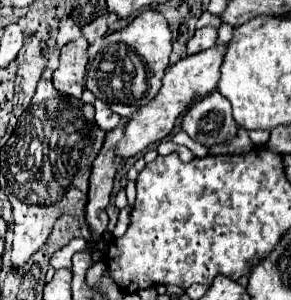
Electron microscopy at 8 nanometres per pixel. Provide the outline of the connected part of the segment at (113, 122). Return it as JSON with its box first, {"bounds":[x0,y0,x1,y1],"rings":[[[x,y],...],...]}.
{"bounds":[95,100,121,132],"rings":[[[95,100],[95,124],[99,128],[103,128],[105,132],[109,130],[115,130],[121,122],[119,116],[115,116],[115,112],[111,112],[111,108],[107,108],[107,104],[103,104],[101,100]]]}

